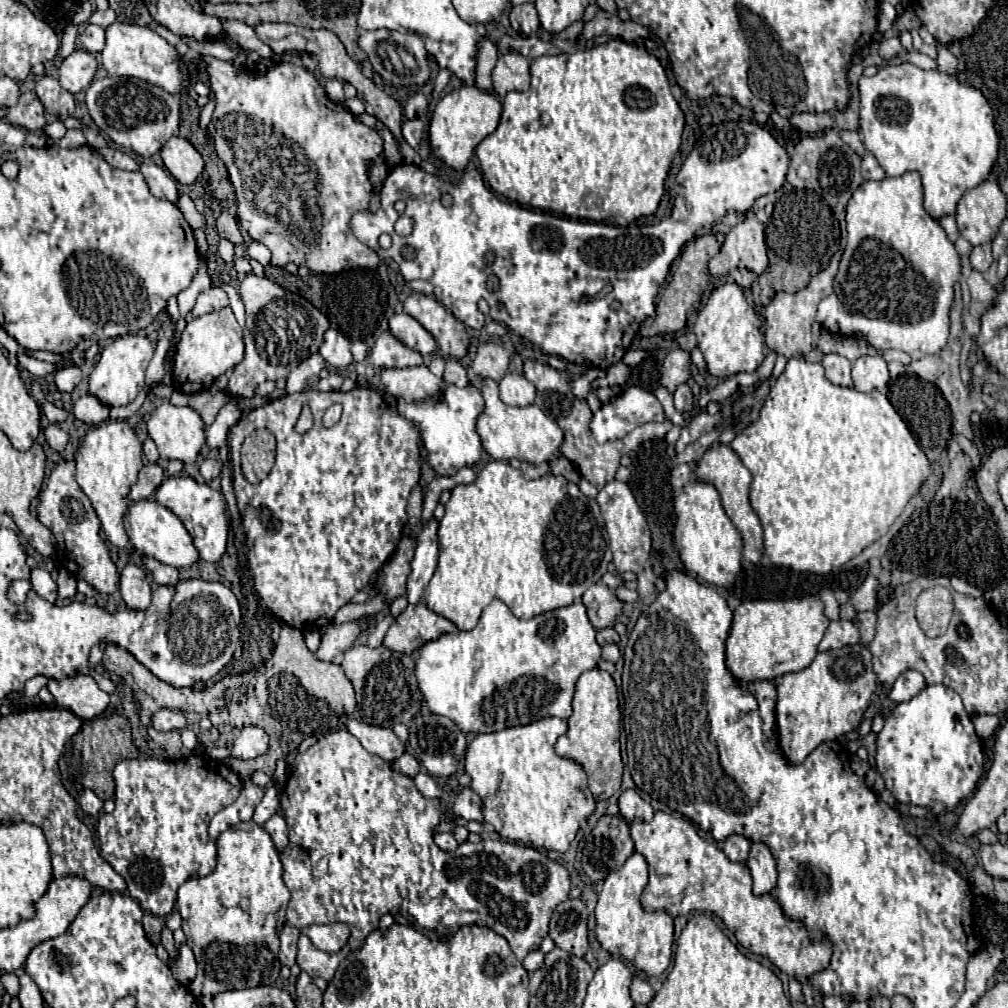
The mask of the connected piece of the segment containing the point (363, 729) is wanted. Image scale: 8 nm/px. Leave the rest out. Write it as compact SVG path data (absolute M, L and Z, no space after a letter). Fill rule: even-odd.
M347 720L345 728L363 744L363 748L371 754L377 754L385 760L397 760L405 752L405 744L395 736L391 728L369 726L365 722Z

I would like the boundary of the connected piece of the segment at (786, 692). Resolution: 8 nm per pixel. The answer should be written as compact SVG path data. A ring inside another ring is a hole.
M863 644L819 652L807 668L781 676L775 714L783 754L793 764L801 764L821 742L837 740L857 730L875 688L877 676L871 666L871 652Z

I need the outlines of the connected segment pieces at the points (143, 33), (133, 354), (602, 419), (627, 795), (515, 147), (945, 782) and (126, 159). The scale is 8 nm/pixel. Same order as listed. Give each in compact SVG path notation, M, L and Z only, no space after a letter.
M113 22L111 26L105 28L105 36L107 36L107 42L101 52L101 58L103 58L103 66L107 68L107 72L153 82L155 86L161 86L163 90L169 90L171 94L181 92L183 74L179 68L177 52L155 30L141 28L135 24Z
M127 334L115 338L101 350L99 362L95 364L89 378L89 392L97 396L105 406L125 406L135 400L137 392L145 386L145 370L153 356L153 344L139 334Z
M631 386L621 396L617 396L613 402L603 404L591 418L591 432L597 438L597 442L609 442L623 438L633 428L645 424L645 422L661 422L665 418L663 406L659 400L639 388Z
M625 790L619 796L619 810L627 822L649 822L655 812L635 790Z
M615 38L605 44L581 50L581 52L535 58L531 62L531 88L524 92L511 91L505 94L501 122L493 134L489 134L485 140L479 142L479 146L475 148L475 154L479 158L480 171L485 182L494 190L493 192L503 194L511 202L519 202L521 206L549 210L549 212L569 218L573 218L573 212L575 212L579 220L593 220L593 222L624 227L641 216L655 214L661 202L661 196L665 194L665 178L671 168L671 160L681 144L681 132L683 132L683 112L671 94L667 74L663 66L659 64L659 60L650 51L647 51L645 46L641 45L640 48L637 48L634 43Z
M935 684L923 688L911 700L897 704L885 718L883 730L877 734L877 772L883 776L885 788L897 802L925 806L933 814L953 810L961 800L969 798L983 774L983 750L961 698L947 686Z
M105 148L105 150L99 150L113 166L117 166L117 168L123 168L123 170L137 170L137 162L129 156L129 154L125 154L125 152L121 152L121 150L117 150L117 148Z

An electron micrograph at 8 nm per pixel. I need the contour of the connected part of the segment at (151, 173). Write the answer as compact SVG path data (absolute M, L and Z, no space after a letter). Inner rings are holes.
M152 163L140 164L141 174L145 176L149 190L153 196L157 198L165 198L169 202L177 202L179 200L179 190L177 190L177 182L173 180L173 176L167 174L167 170L159 168Z

